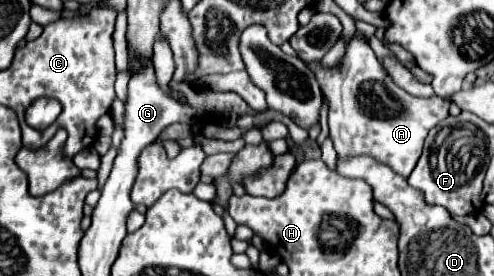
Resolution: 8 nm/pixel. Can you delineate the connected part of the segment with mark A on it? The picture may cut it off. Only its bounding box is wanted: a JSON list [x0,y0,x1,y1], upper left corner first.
[308,32,450,178]

